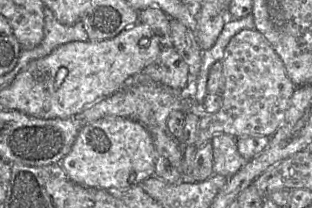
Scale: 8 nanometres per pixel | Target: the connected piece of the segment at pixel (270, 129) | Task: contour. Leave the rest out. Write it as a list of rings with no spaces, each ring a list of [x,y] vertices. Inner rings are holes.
[[[244,29],[231,38],[222,59],[225,87],[221,108],[213,114],[203,114],[199,123],[195,145],[200,148],[217,134],[229,134],[235,138],[272,135],[284,121],[296,86],[288,78],[285,66],[266,38],[256,29]]]

